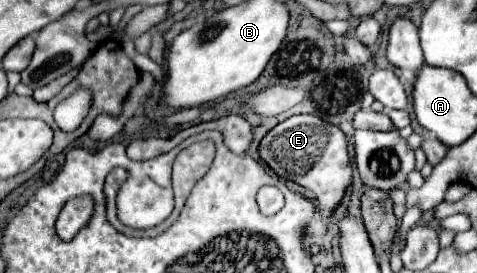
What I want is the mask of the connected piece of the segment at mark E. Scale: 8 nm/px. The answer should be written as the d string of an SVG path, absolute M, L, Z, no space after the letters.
M294 115L278 123L260 143L260 157L268 167L302 187L308 187L318 203L322 217L330 217L340 205L348 185L352 183L352 161L348 153L348 139L344 131L316 115Z

